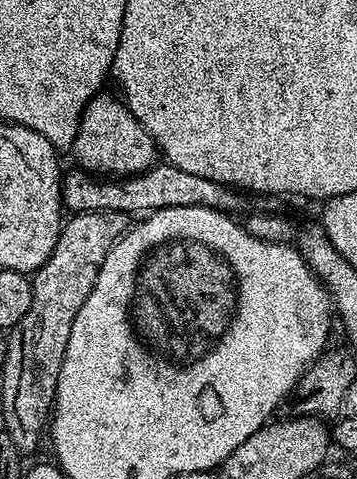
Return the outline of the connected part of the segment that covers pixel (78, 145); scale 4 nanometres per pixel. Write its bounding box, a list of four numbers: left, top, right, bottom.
[70,92,157,178]

